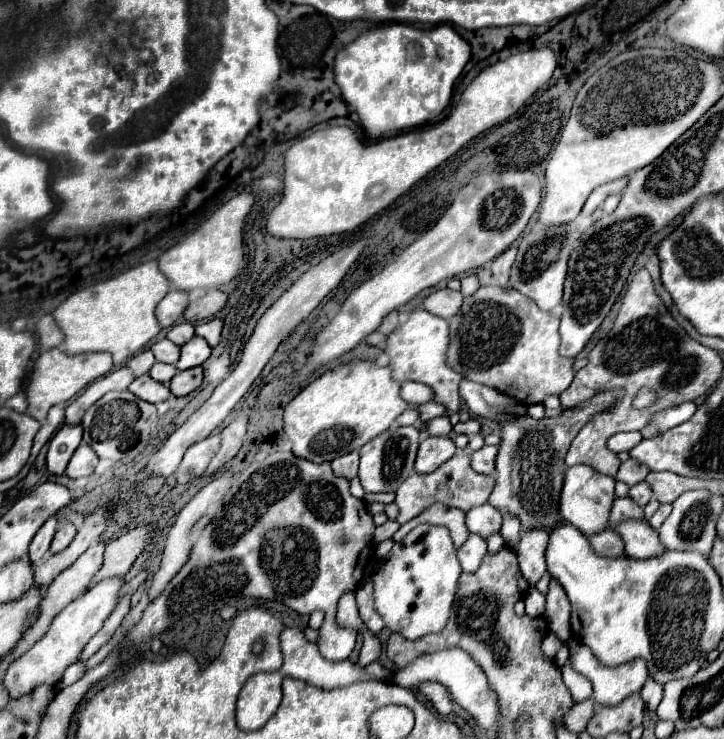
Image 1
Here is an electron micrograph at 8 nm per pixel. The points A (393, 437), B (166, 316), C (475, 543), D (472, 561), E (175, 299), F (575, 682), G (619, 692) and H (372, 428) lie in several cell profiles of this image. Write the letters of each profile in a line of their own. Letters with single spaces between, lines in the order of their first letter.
A
B E
C D
F
G
H

